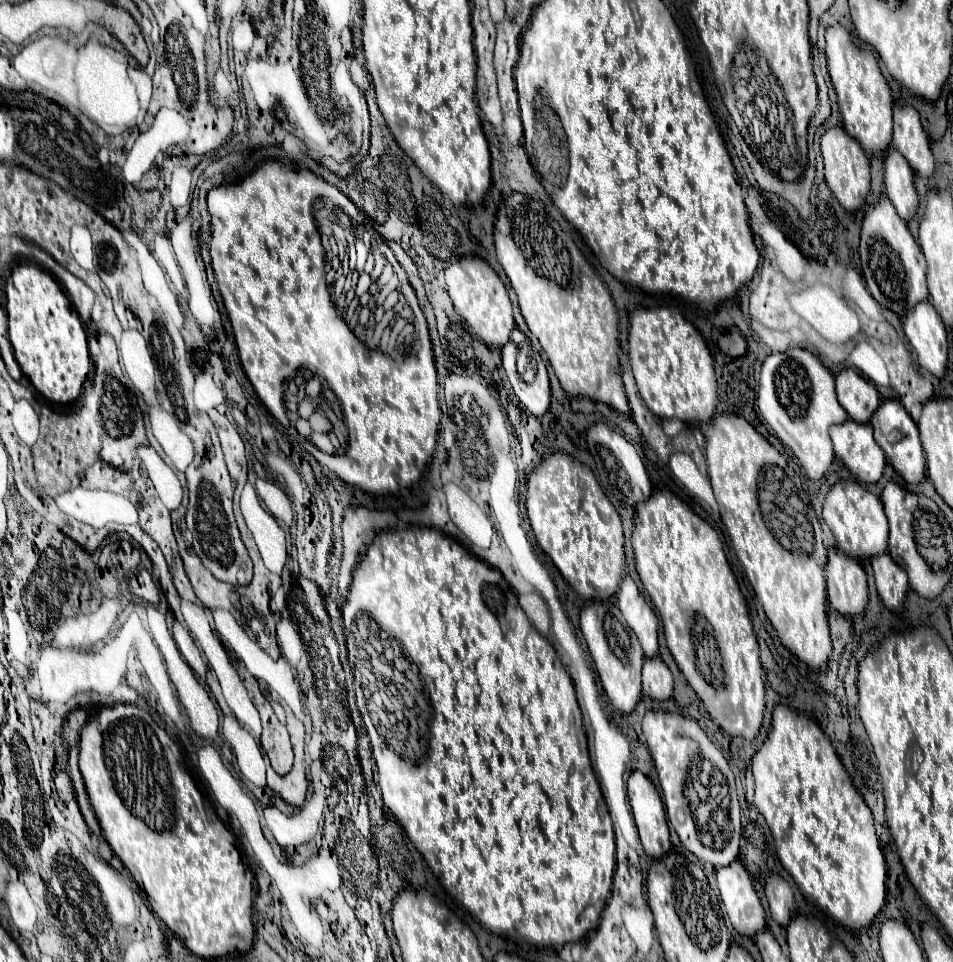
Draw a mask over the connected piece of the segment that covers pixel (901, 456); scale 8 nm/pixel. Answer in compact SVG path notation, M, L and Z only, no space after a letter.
M885 399L877 411L871 417L871 425L875 431L877 443L883 447L887 461L895 467L895 471L907 481L907 483L919 483L925 477L925 453L919 439L919 429L911 415L905 411L901 401L897 399Z

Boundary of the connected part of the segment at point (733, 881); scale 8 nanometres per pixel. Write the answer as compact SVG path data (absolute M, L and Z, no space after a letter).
M735 859L731 865L715 869L715 879L735 931L749 937L761 931L765 927L765 911L743 863Z

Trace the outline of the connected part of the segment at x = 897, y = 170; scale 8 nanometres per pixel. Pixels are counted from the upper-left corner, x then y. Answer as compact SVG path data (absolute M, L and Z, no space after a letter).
M893 147L887 151L885 157L885 193L895 205L899 217L903 221L911 221L919 205L913 185L913 169Z

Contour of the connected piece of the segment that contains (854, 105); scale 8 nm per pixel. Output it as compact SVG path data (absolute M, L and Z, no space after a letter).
M839 23L827 27L825 43L827 43L825 45L827 67L839 97L843 129L851 137L855 137L869 155L885 151L891 145L891 135L893 135L893 97L879 69L879 61L875 53L861 51L859 45L853 41L851 33Z

